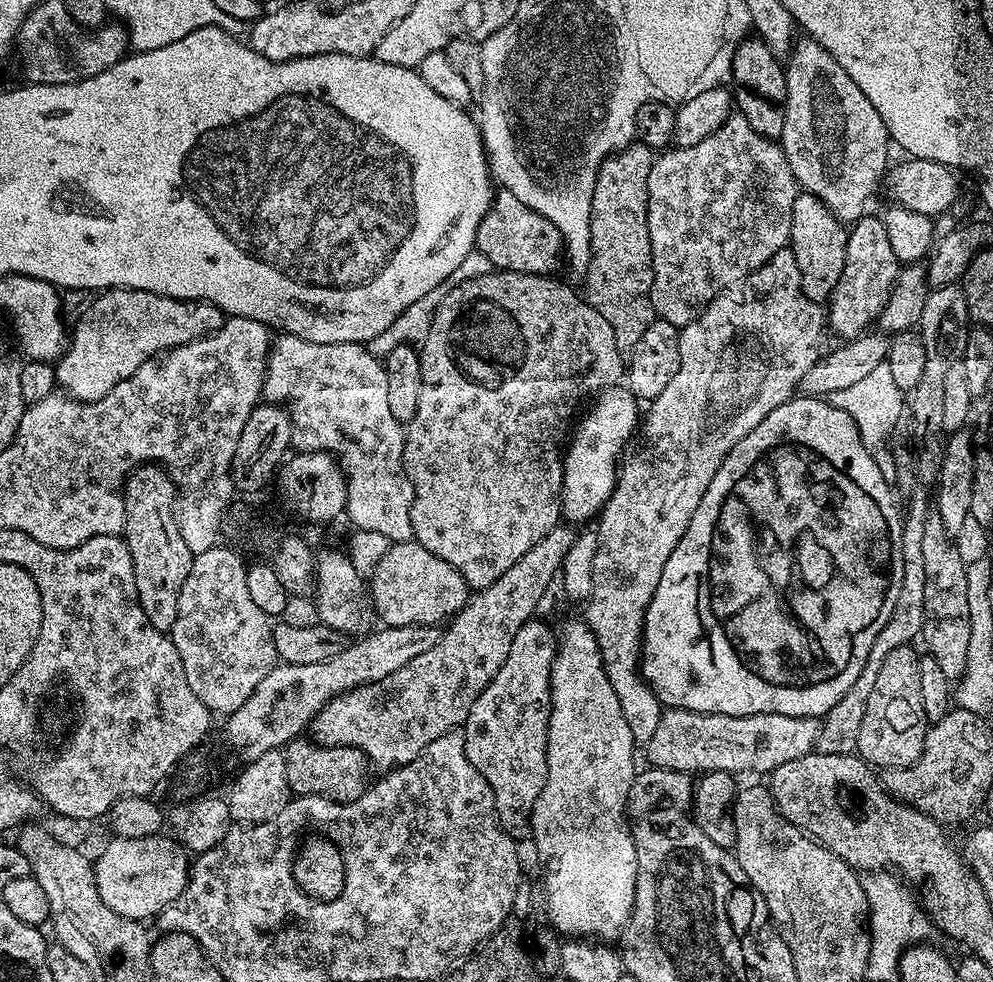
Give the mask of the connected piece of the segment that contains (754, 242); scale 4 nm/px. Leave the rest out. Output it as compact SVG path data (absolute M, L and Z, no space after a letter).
M739 114L729 115L726 122L698 146L686 146L685 148L673 147L671 150L664 150L653 159L650 178L648 179L648 229L650 230L650 250L652 251L652 310L659 319L670 322L675 328L686 327L691 320L703 312L719 292L723 292L732 284L738 284L748 277L749 272L755 268L761 268L769 258L778 250L782 250L790 238L790 214L794 208L794 198L798 194L798 185L794 174L788 165L788 159L783 148L775 140L768 140L746 118Z

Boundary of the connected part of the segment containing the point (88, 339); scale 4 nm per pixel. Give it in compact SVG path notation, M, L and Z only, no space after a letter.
M110 288L99 293L100 296L80 316L76 329L71 329L64 355L55 365L56 383L74 400L100 400L118 382L130 378L134 370L142 367L146 361L157 354L163 354L169 348L177 348L208 336L224 324L226 314L209 300L176 300L163 292L147 292L137 288Z

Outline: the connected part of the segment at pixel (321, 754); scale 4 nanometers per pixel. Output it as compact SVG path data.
M297 743L289 747L288 761L283 761L282 770L288 779L289 789L298 796L326 796L340 804L357 800L366 790L364 764L366 757L362 750L341 744Z

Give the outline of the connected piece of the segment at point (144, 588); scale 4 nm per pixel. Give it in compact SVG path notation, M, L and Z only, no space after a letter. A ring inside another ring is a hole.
M141 464L132 469L124 482L124 530L123 538L134 562L134 578L136 579L136 598L140 608L150 618L158 631L168 634L174 626L174 618L178 614L178 594L182 590L182 582L186 582L186 574L190 574L192 551L186 542L182 542L182 534L176 521L176 485L172 477L159 464Z

